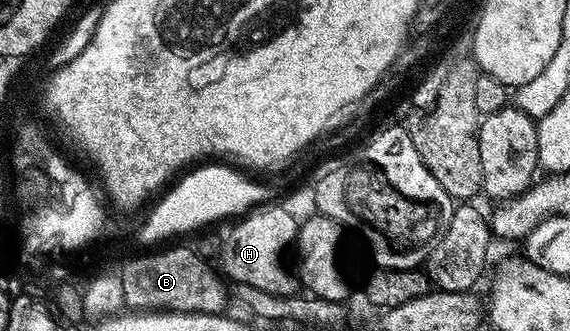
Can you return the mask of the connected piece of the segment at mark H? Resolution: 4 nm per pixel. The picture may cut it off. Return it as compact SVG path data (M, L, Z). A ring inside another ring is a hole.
M258 206L244 217L221 227L225 227L221 231L221 263L230 280L233 278L237 283L255 285L255 289L263 289L267 293L292 295L298 290L299 279L294 272L293 275L289 272L285 264L285 250L288 247L290 250L297 238L293 227L297 215L285 207L271 206Z

